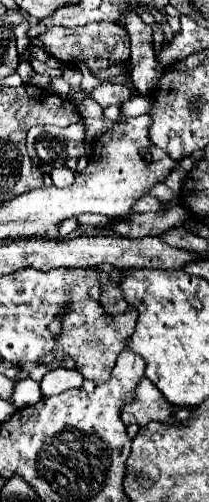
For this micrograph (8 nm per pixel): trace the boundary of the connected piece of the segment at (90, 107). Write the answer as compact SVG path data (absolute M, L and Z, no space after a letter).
M85 97L77 107L79 107L81 117L97 117L97 119L103 119L103 109L97 107L97 103L93 99L89 99L89 97Z

